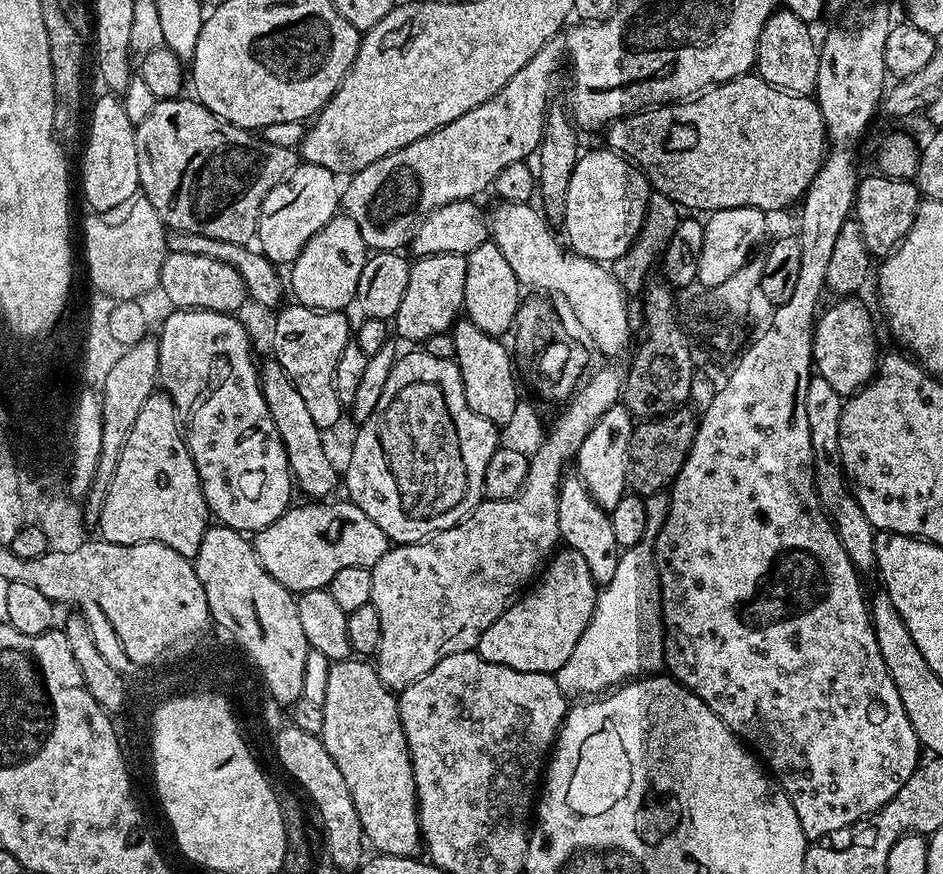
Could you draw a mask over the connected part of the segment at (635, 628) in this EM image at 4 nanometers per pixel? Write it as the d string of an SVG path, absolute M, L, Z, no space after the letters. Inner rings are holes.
M667 491L645 499L646 534L634 546L621 551L614 578L599 589L594 614L586 630L582 630L582 638L578 638L570 658L554 674L565 696L596 698L629 680L651 676L664 668L664 617L660 610L656 539L666 522L669 499Z

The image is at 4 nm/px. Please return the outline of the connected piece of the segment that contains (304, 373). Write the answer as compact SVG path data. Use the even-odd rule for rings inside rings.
M289 303L289 308L281 307L275 313L275 341L272 348L274 358L286 370L290 382L302 394L309 413L314 417L314 426L329 430L340 420L342 405L334 390L334 370L342 350L350 342L350 328L343 311L320 312L317 308L308 308L304 304Z

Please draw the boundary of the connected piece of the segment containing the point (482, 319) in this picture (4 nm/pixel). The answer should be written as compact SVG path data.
M494 243L478 246L478 250L468 253L467 258L463 315L474 322L478 330L491 336L503 337L504 331L516 324L516 313L521 311L522 285L516 280L514 270L510 270L510 262L502 258L502 250L498 250Z

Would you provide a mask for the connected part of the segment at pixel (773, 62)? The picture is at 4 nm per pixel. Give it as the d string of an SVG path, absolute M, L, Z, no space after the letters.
M781 7L773 12L758 38L755 75L761 76L767 84L792 92L796 96L812 96L818 82L820 50L818 40L812 37L809 21L798 18L790 9Z

